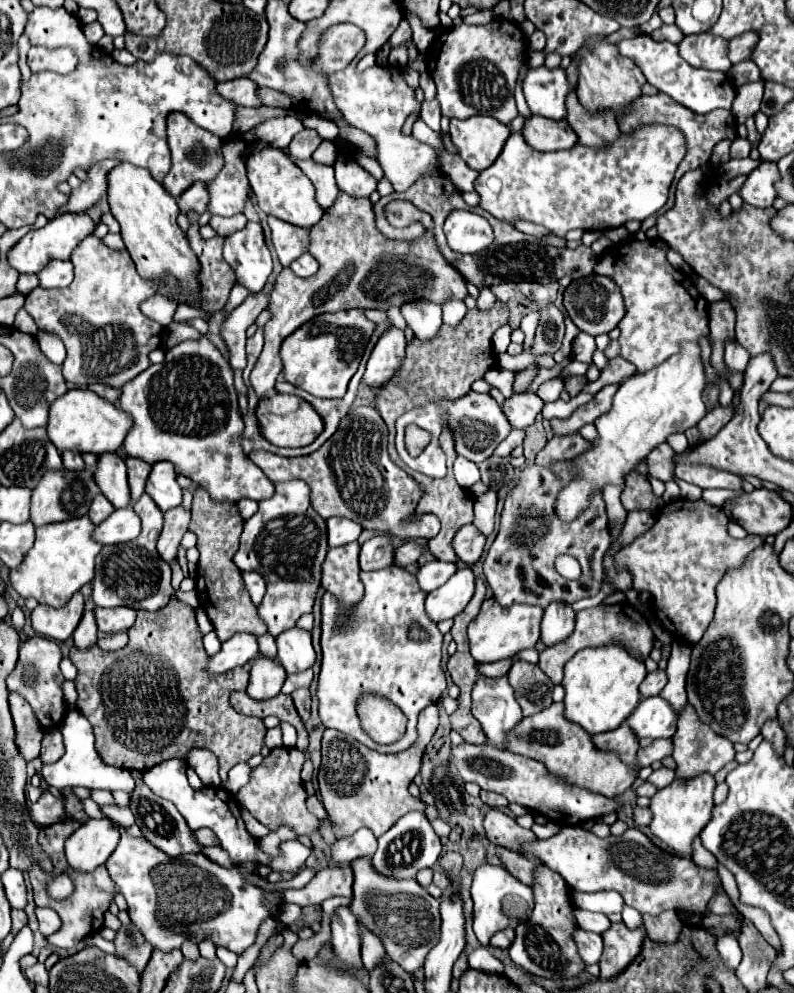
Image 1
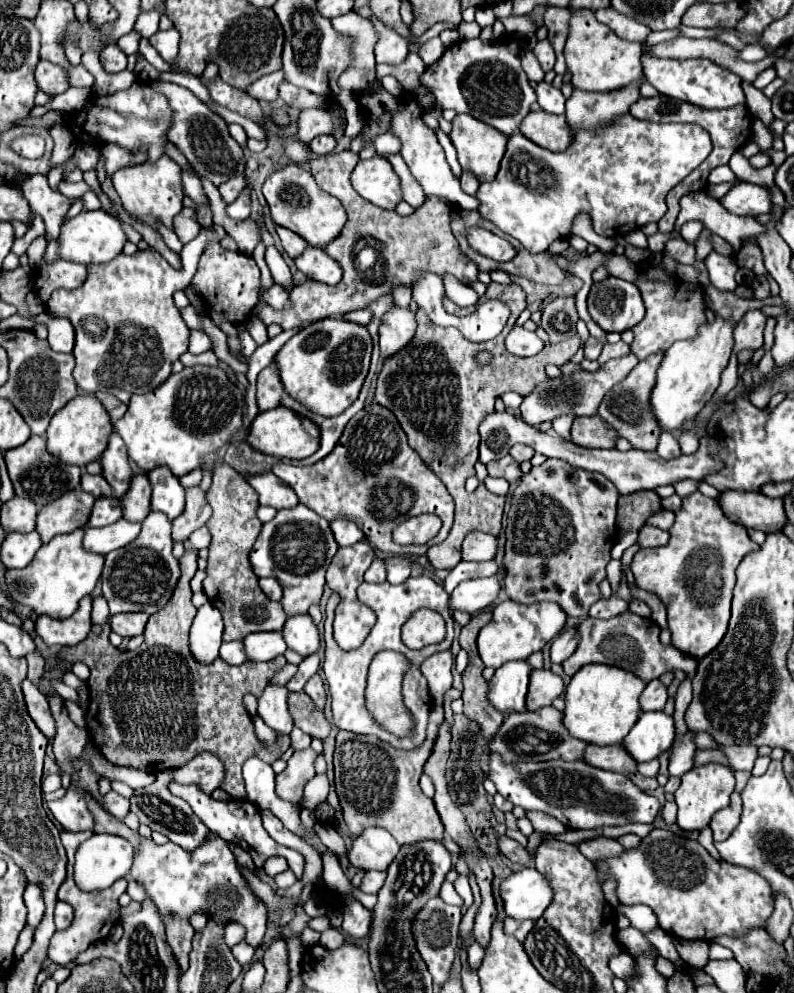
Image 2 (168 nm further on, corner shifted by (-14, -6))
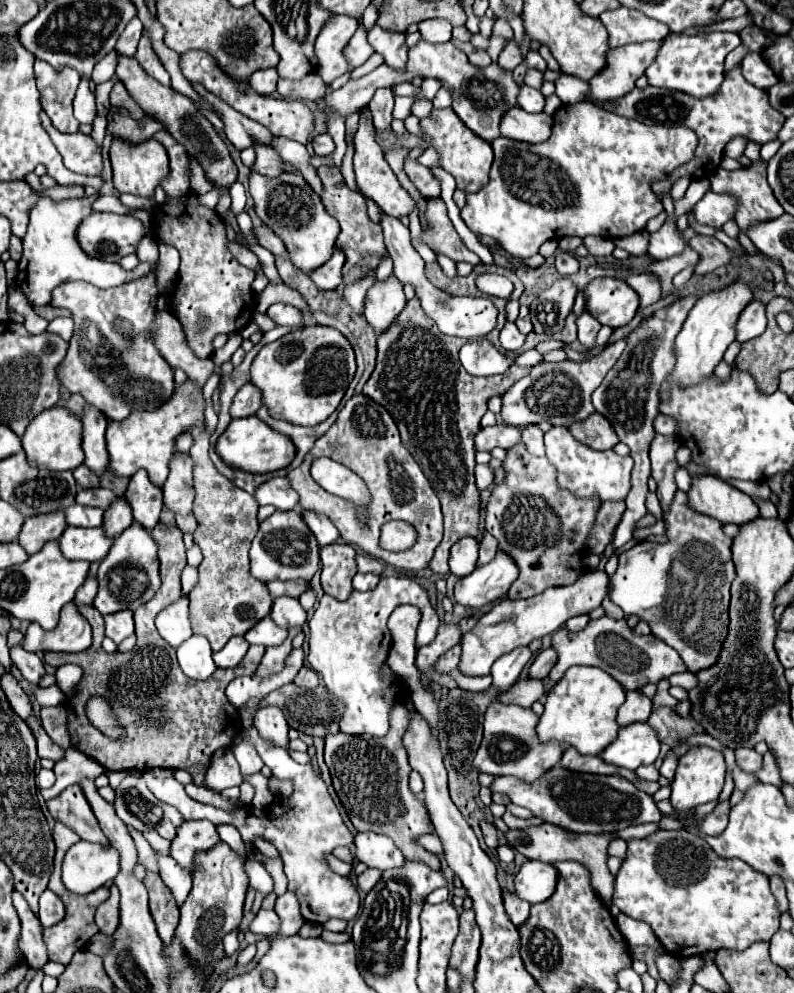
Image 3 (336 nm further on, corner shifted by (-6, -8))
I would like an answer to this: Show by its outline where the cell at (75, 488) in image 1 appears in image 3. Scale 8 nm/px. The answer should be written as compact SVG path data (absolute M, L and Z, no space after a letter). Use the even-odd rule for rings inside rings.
M53 511L51 515L35 515L31 519L25 519L25 525L19 533L19 543L29 555L33 555L47 541L59 539L59 535L63 535L65 529L67 529L65 511Z

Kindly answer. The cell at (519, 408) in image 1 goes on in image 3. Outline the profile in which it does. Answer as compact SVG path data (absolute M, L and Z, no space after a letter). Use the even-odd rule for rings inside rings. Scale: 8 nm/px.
M621 339L605 347L603 353L599 353L597 357L585 363L561 361L561 363L539 363L531 367L529 375L519 379L507 391L507 395L503 395L503 409L501 409L503 421L515 427L527 427L527 425L535 425L541 421L567 427L575 421L587 419L595 411L591 403L591 393L595 391L595 387L601 385L607 371L621 357L621 353L625 351L625 345L627 345L625 339Z

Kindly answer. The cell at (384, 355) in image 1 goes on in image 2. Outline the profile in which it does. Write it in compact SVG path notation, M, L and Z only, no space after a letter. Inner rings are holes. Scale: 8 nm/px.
M393 303L379 325L381 355L389 357L391 353L403 349L403 345L407 345L407 341L415 335L415 325L415 313L409 307L397 307Z

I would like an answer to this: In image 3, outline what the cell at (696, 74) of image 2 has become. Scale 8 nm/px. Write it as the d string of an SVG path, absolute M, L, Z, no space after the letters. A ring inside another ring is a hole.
M669 33L663 39L663 47L653 61L653 65L645 71L649 85L653 87L663 87L671 91L683 91L695 99L705 99L707 95L715 95L719 91L725 71L723 71L723 61L725 57L741 45L741 37L737 33L699 33L699 35L675 35Z

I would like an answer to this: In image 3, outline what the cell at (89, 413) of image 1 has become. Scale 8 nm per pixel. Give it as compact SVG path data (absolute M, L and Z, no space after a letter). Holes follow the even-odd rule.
M53 407L49 411L39 413L27 427L23 435L23 449L27 453L29 463L35 463L37 467L45 467L51 471L73 471L83 463L83 425L79 415L71 415L67 407Z

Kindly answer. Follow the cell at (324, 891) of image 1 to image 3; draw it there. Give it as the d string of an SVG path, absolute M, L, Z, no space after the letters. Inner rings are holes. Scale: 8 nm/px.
M365 869L365 873L359 875L357 887L359 887L359 891L369 893L369 891L375 887L375 883L377 883L379 879L381 879L381 871L379 871L379 869Z

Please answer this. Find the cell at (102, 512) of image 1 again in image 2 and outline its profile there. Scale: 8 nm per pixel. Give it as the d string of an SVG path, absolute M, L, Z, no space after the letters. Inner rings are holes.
M107 497L107 499L97 499L89 517L89 527L103 527L111 525L113 521L119 521L123 517L121 505L117 499Z

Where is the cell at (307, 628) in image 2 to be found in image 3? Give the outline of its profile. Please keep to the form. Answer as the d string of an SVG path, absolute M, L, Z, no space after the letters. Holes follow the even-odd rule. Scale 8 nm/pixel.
M279 597L273 603L271 619L277 623L277 627L293 629L293 627L303 627L305 625L307 613L299 605L297 599L293 599L293 597Z

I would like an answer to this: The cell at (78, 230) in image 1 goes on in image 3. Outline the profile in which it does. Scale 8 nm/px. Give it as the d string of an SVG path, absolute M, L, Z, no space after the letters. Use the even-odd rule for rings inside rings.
M91 213L77 231L83 251L103 261L119 261L121 257L135 253L143 235L145 229L141 221L115 213Z

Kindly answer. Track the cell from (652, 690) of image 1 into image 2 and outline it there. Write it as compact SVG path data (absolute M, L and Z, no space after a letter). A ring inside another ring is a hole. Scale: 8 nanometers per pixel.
M655 679L655 681L649 681L639 697L639 705L641 705L641 711L661 711L667 703L667 687Z

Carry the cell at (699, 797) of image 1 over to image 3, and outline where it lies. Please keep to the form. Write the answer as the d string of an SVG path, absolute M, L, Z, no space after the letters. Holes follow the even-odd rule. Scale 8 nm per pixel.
M695 747L687 755L679 759L679 767L675 779L671 783L671 805L679 815L689 815L695 807L717 801L725 781L725 761L723 755L709 747Z

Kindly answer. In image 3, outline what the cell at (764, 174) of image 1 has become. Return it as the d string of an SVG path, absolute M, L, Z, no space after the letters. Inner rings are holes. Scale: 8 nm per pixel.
M707 191L703 199L695 205L693 213L699 223L711 225L711 227L721 227L729 219L735 217L737 211L737 197L729 193L713 193Z

